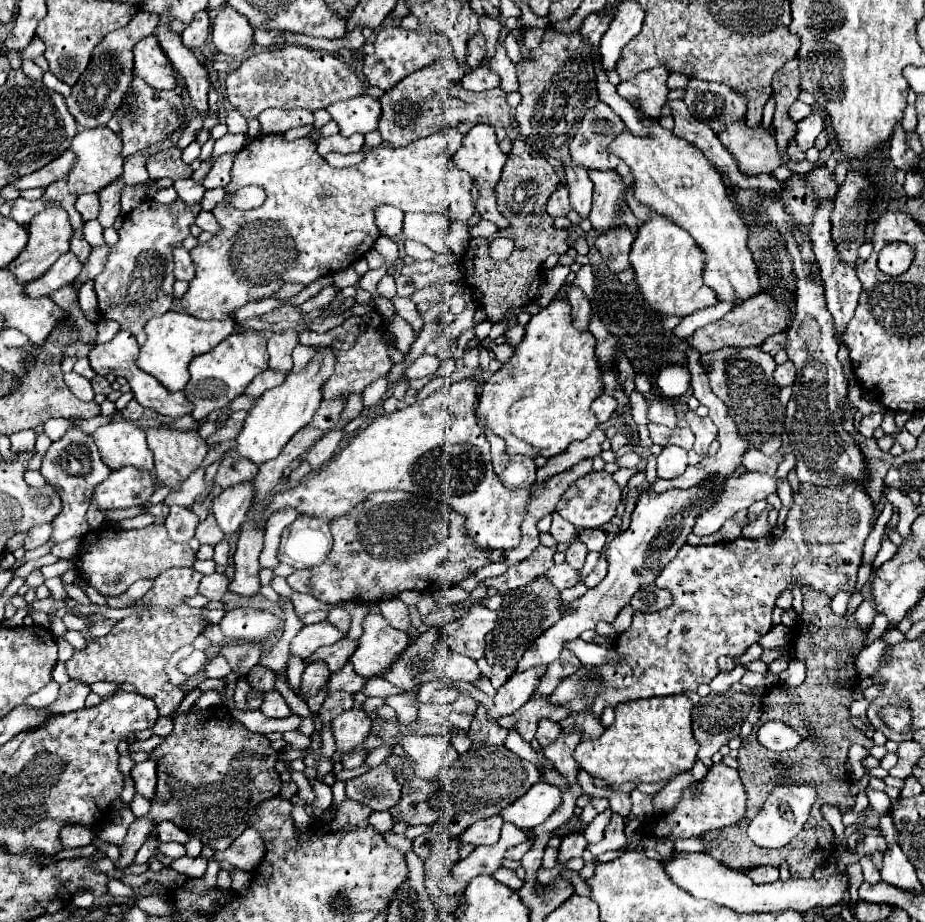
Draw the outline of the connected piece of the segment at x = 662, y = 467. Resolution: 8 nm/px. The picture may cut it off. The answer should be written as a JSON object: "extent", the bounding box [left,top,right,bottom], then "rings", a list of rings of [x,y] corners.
{"extent":[657,446,687,478],"rings":[[[665,446],[657,456],[657,476],[659,478],[677,478],[687,468],[687,452],[679,446]]]}

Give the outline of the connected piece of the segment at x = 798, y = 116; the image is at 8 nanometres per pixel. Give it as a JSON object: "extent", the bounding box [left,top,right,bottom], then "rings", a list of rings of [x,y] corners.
{"extent":[789,102,811,122],"rings":[[[795,102],[795,104],[791,104],[791,112],[789,112],[789,116],[791,116],[791,120],[793,122],[799,122],[799,120],[803,120],[803,118],[807,118],[809,114],[811,114],[811,106],[807,106],[807,104],[803,104],[803,102]]]}

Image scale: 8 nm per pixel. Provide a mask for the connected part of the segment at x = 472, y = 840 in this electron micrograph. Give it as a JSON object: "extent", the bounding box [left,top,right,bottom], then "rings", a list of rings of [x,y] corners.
{"extent":[459,816,503,846],"rings":[[[491,816],[487,820],[479,820],[467,828],[465,834],[459,836],[461,844],[471,844],[471,846],[481,846],[481,844],[495,844],[499,840],[503,826],[501,816]]]}

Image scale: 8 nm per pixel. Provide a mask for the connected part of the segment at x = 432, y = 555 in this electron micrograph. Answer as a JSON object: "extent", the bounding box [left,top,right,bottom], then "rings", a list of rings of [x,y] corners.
{"extent":[287,458,593,604],"rings":[[[585,458],[579,464],[575,464],[573,468],[565,470],[557,476],[551,476],[541,486],[533,488],[531,500],[527,504],[527,512],[525,512],[525,518],[521,524],[521,544],[517,548],[511,548],[511,550],[479,548],[471,540],[471,536],[467,536],[465,518],[441,500],[423,500],[423,498],[413,496],[411,492],[397,492],[397,490],[375,492],[375,494],[367,496],[367,500],[363,500],[361,504],[353,506],[341,520],[335,520],[331,524],[335,544],[333,544],[333,550],[329,552],[327,560],[315,568],[295,570],[291,576],[287,576],[287,584],[293,590],[303,592],[303,594],[311,594],[323,602],[365,602],[365,604],[371,604],[371,602],[391,600],[399,592],[405,592],[405,590],[417,590],[417,592],[443,590],[447,586],[459,584],[461,580],[469,578],[471,572],[475,572],[477,568],[487,566],[491,562],[503,562],[507,566],[519,564],[519,560],[525,560],[539,546],[539,530],[535,524],[543,516],[547,516],[555,510],[559,496],[569,488],[571,482],[575,482],[579,476],[585,476],[593,470],[591,464],[593,464],[593,460]]]}

